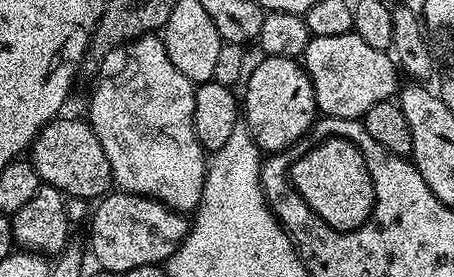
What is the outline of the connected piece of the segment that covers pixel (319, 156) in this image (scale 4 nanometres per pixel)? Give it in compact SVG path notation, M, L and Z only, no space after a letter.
M328 138L289 167L289 176L296 192L336 231L352 232L371 218L374 194L373 180L366 170L365 159L348 140Z

